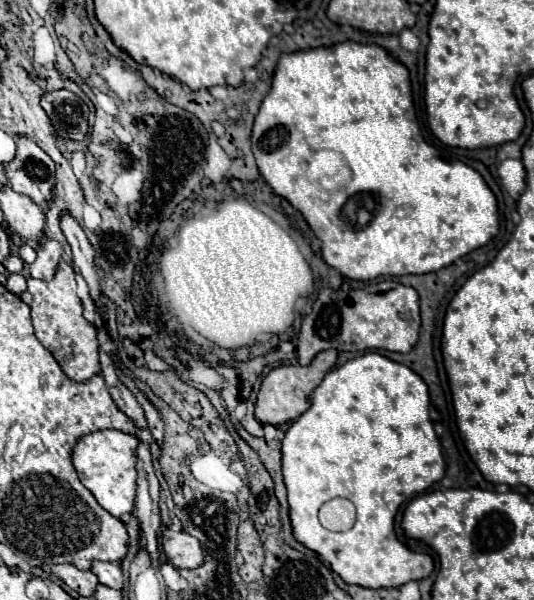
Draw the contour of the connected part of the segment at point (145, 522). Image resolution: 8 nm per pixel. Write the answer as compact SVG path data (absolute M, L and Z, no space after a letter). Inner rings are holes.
M144 439L138 443L138 489L136 489L136 509L142 533L146 535L146 549L150 553L152 565L158 563L158 527L160 527L160 511L158 511L158 495L160 485L154 475L150 447Z

